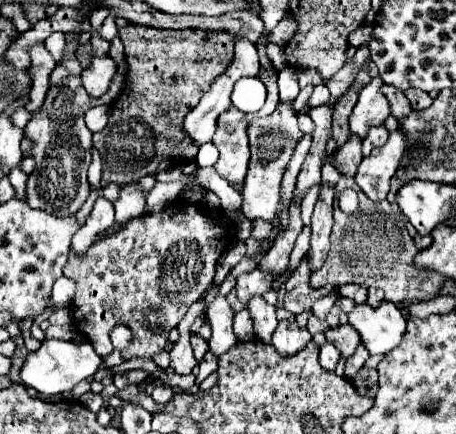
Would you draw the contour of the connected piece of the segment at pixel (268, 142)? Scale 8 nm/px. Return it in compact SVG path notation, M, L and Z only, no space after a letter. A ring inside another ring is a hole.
M293 101L279 103L277 109L263 119L255 119L247 125L249 133L249 147L251 147L251 159L249 159L249 169L245 175L245 185L243 185L243 205L241 211L247 219L267 219L271 221L277 203L279 203L279 183L285 173L285 167L293 155L295 145L303 137L303 133L297 127L297 113L293 109Z

